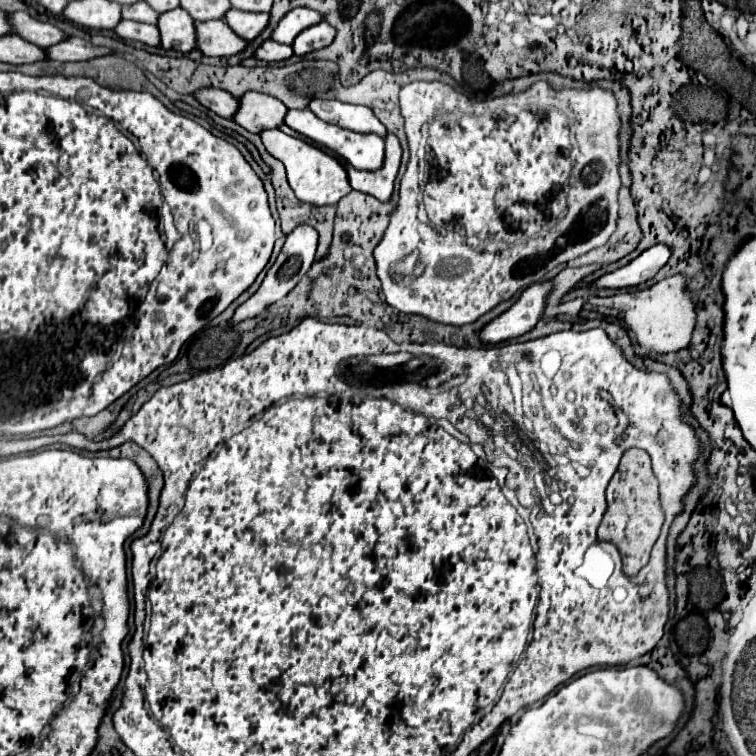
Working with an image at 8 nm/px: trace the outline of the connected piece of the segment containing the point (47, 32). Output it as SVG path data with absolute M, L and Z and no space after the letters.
M13 12L7 16L7 20L11 20L13 34L17 34L23 40L27 40L35 46L41 46L41 48L47 48L47 46L57 44L67 38L59 28L55 28L47 22L39 22L35 18L31 18L27 12Z

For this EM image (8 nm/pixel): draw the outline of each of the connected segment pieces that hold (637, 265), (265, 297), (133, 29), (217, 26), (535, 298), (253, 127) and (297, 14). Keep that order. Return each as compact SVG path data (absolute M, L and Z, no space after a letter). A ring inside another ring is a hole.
M657 244L647 248L645 252L641 252L635 260L631 260L629 264L603 274L601 278L593 280L593 282L579 282L577 288L583 286L593 286L593 288L629 288L629 286L637 286L641 282L651 280L659 268L669 260L671 256L671 248Z
M307 224L297 226L297 228L287 236L281 254L277 256L275 264L269 268L269 272L267 272L265 280L261 282L259 290L257 290L247 302L243 302L243 304L235 310L235 314L233 314L233 318L229 320L229 324L237 324L237 322L241 322L241 320L255 318L255 316L257 316L259 312L263 312L267 306L271 306L273 302L285 298L285 296L297 286L297 282L307 274L307 270L311 268L311 264L313 264L313 260L315 260L315 252L317 252L317 230L311 228L311 226L307 226Z
M121 20L115 26L115 32L123 40L139 40L147 46L159 46L159 30L153 24L135 22L135 20Z
M223 20L195 22L197 28L197 48L205 56L233 56L241 52L247 42L239 38Z
M551 282L533 284L525 288L511 308L507 308L501 316L493 318L487 326L483 326L477 332L479 340L485 344L499 344L503 340L517 338L529 332L537 324L543 312L545 296L549 292L551 292Z
M247 92L241 100L241 106L235 114L235 122L249 132L263 132L269 128L279 128L285 124L287 106L273 96L261 92Z
M295 8L291 12L287 12L287 16L283 16L283 20L279 20L277 28L273 30L271 38L275 42L281 42L281 44L293 44L295 36L303 30L303 28L309 28L317 22L321 22L323 16L315 10L309 10L309 8Z

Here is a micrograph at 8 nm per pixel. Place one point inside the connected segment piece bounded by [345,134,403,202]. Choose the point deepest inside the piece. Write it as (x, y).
(380, 184)

